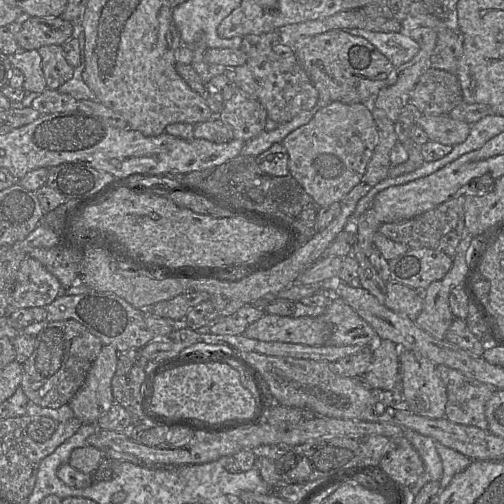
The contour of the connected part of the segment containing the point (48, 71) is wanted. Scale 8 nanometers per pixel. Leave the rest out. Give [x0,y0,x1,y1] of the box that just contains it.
[38,45,74,90]

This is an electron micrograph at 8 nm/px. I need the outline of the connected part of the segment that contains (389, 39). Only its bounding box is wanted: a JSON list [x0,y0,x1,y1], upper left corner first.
[347,28,419,67]

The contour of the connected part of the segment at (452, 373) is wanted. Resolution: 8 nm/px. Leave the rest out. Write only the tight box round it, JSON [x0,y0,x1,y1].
[436,365,497,431]

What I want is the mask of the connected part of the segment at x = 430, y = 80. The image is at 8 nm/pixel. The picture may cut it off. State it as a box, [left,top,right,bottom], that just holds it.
[409,68,463,114]

